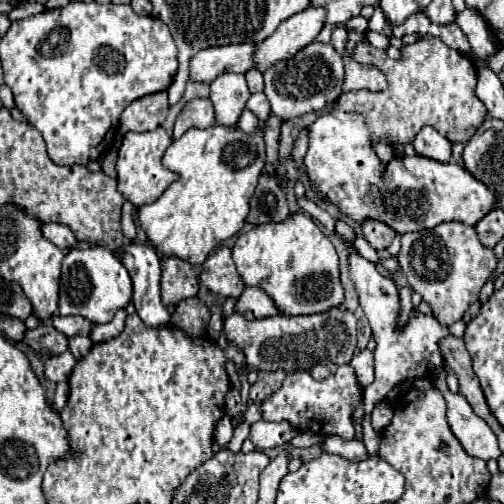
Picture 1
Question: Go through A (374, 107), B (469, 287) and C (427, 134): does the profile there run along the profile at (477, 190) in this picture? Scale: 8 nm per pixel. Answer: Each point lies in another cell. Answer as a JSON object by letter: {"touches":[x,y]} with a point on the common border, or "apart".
{"A":{"touches":[364,121]},"B":{"touches":[441,223]},"C":{"touches":[431,158]}}

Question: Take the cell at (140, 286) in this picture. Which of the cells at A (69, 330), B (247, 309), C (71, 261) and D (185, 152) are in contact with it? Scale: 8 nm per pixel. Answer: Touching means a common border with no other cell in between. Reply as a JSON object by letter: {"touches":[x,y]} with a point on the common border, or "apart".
{"A":"apart","B":"apart","C":{"touches":[128,274]},"D":{"touches":[156,250]}}

